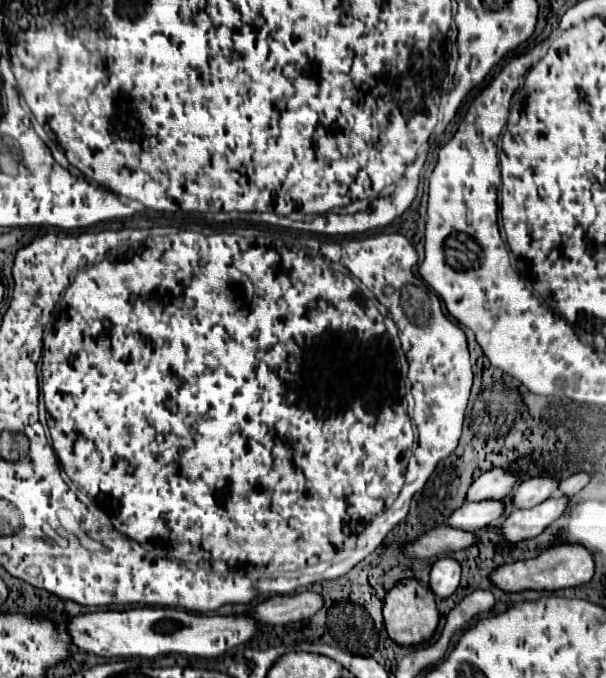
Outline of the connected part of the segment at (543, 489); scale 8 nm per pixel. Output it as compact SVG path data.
M552 475L532 477L518 485L512 501L520 509L530 509L530 507L542 503L544 499L548 499L550 495L554 495L558 491L558 485L560 485L560 481Z

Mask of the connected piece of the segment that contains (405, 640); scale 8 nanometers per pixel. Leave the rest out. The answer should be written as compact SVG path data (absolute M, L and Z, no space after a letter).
M402 581L398 587L394 587L384 601L384 621L386 621L386 631L390 635L390 639L402 647L410 647L410 645L420 645L422 641L428 641L436 627L438 627L438 611L436 611L436 603L434 603L434 595L430 593L428 587L424 587L418 581Z

